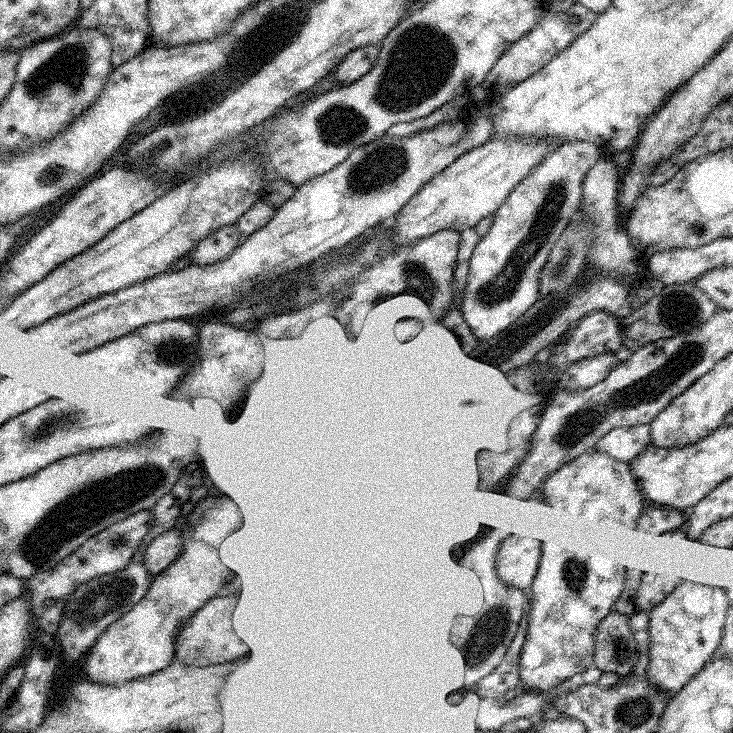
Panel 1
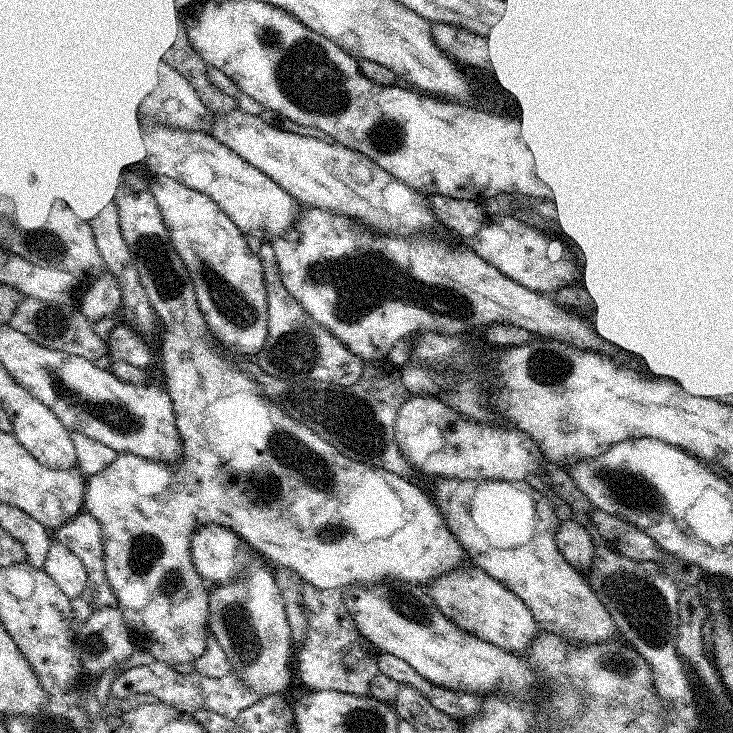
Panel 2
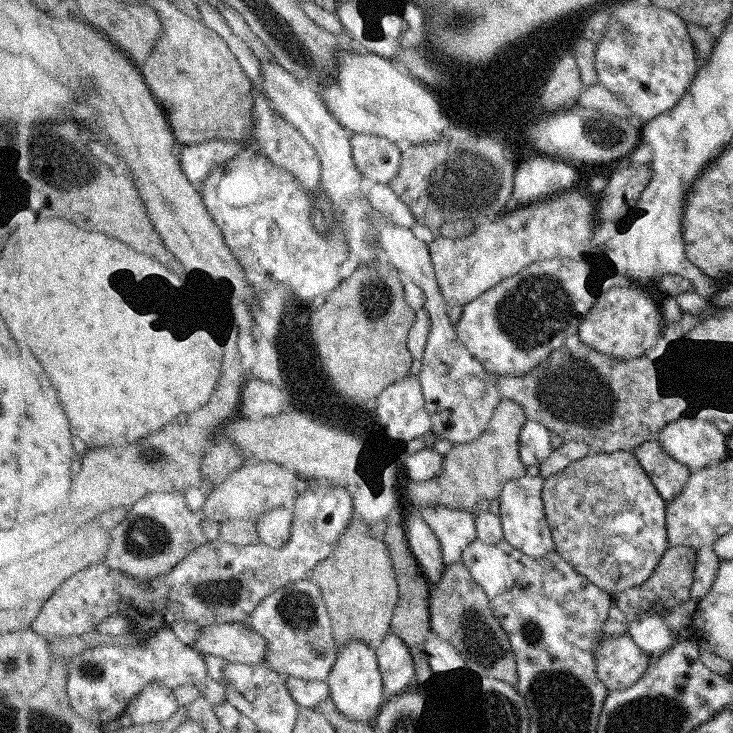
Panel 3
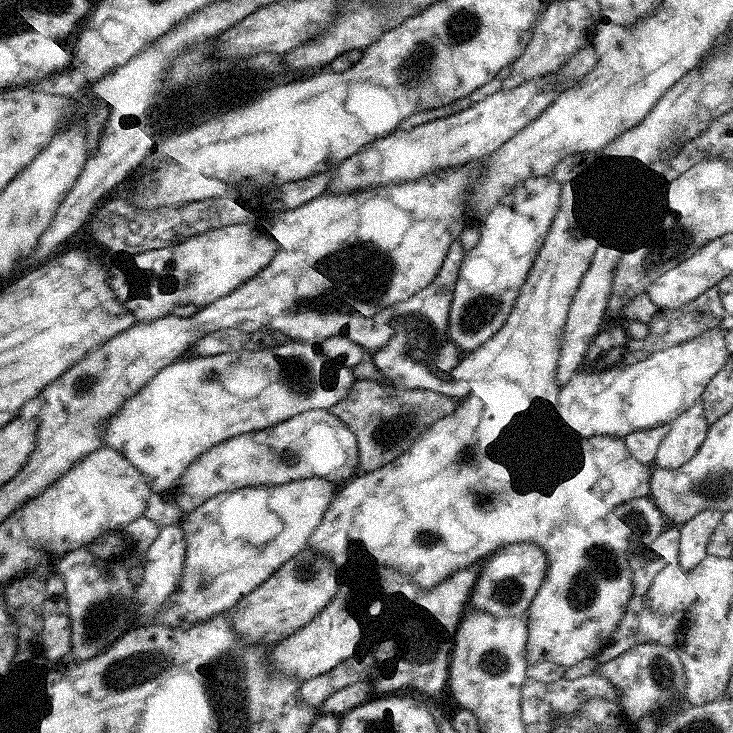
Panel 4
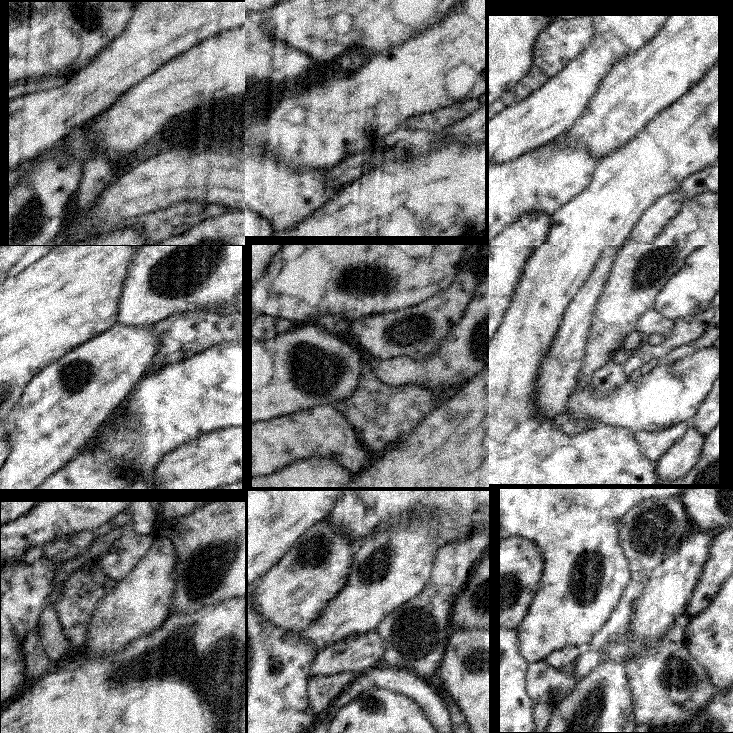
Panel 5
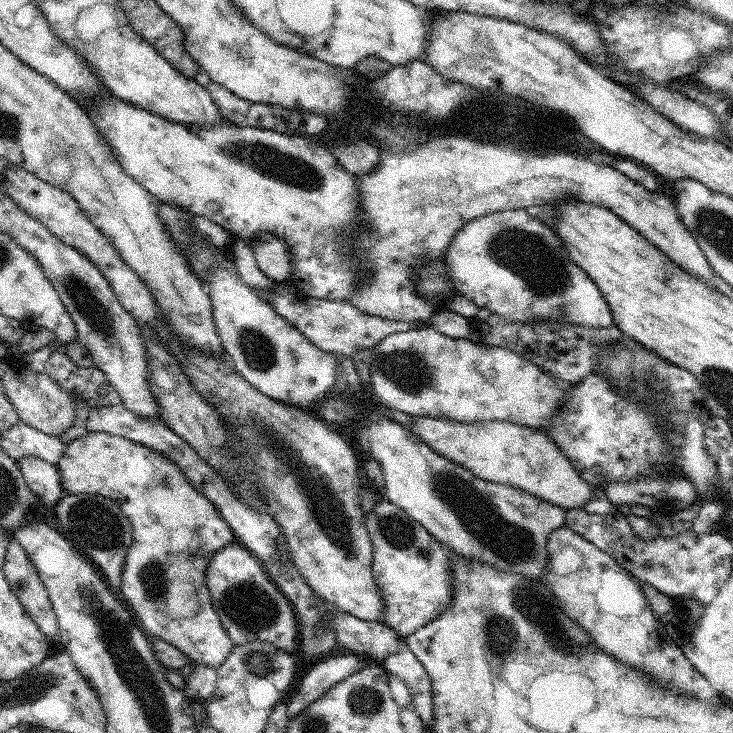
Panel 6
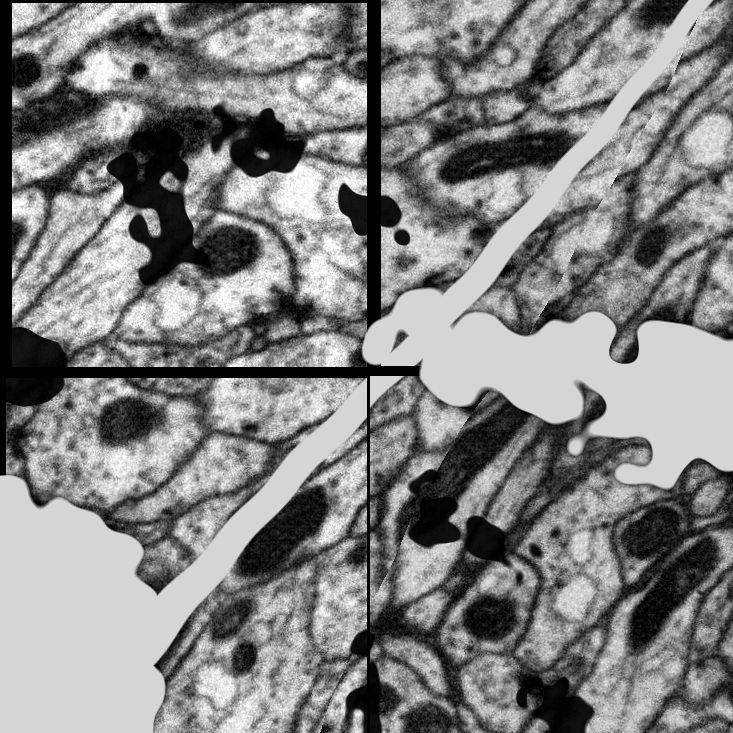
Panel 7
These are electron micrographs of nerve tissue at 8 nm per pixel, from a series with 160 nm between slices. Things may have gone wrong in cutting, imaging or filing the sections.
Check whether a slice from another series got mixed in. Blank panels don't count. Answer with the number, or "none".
3

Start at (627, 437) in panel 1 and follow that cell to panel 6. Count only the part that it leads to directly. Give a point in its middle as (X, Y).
(19, 441)

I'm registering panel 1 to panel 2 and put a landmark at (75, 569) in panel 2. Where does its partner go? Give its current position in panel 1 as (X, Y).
(652, 586)

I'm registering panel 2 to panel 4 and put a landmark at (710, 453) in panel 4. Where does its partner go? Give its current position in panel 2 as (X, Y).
(12, 462)

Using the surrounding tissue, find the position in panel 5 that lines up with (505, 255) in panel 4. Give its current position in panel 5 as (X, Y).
(500, 258)

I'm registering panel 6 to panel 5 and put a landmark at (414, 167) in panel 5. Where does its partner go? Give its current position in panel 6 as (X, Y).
(314, 176)

